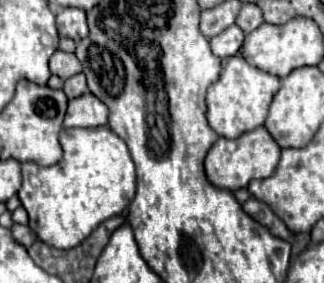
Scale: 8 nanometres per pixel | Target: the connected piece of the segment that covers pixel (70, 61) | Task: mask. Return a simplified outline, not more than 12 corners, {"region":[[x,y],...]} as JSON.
{"region":[[56,50],[50,56],[52,74],[62,80],[82,72],[76,54]]}

